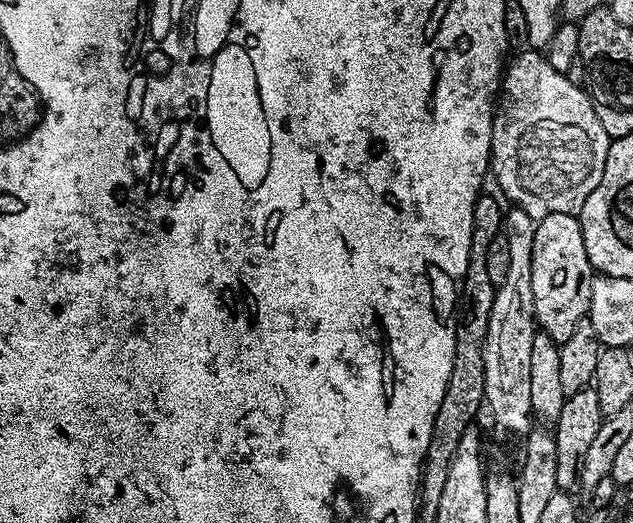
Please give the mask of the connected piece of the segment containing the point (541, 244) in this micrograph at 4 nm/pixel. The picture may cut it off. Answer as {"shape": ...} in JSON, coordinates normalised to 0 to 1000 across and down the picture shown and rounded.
{"shape":[[[870,409],[847,426],[842,467],[844,597],[848,625],[880,654],[900,650],[907,627],[929,598],[938,518],[926,489],[919,436],[908,409]]]}

